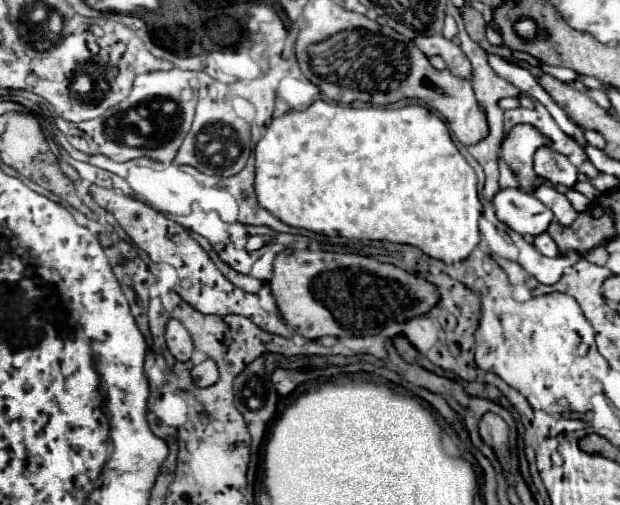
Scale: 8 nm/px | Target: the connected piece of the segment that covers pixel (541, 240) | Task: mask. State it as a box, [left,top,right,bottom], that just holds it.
[533,233,559,257]

